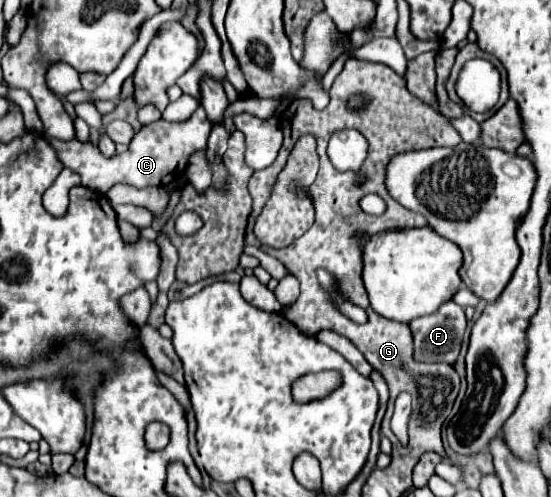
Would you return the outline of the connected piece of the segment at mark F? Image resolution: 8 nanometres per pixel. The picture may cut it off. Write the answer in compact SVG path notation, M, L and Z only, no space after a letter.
M447 302L435 314L411 322L415 340L415 358L421 362L455 364L467 320L459 304Z

